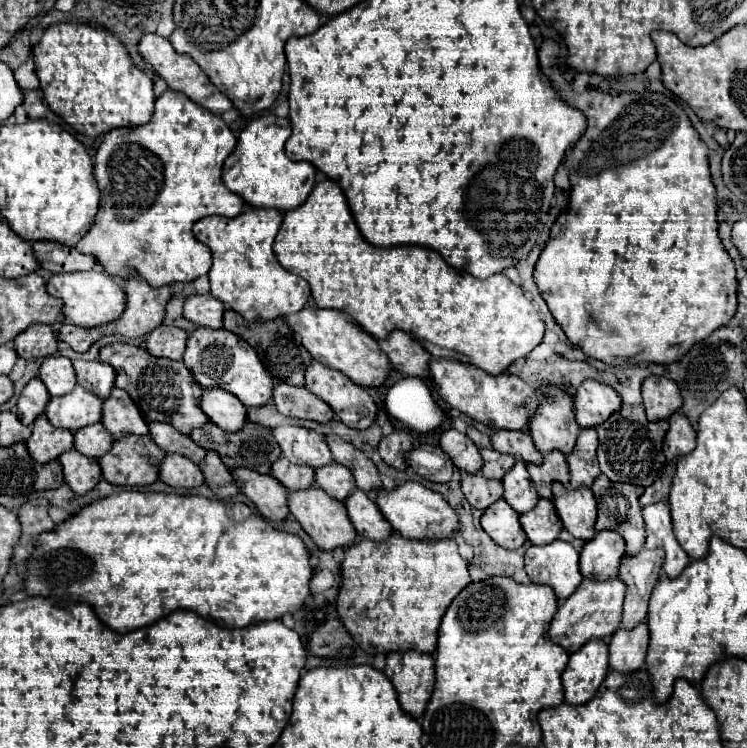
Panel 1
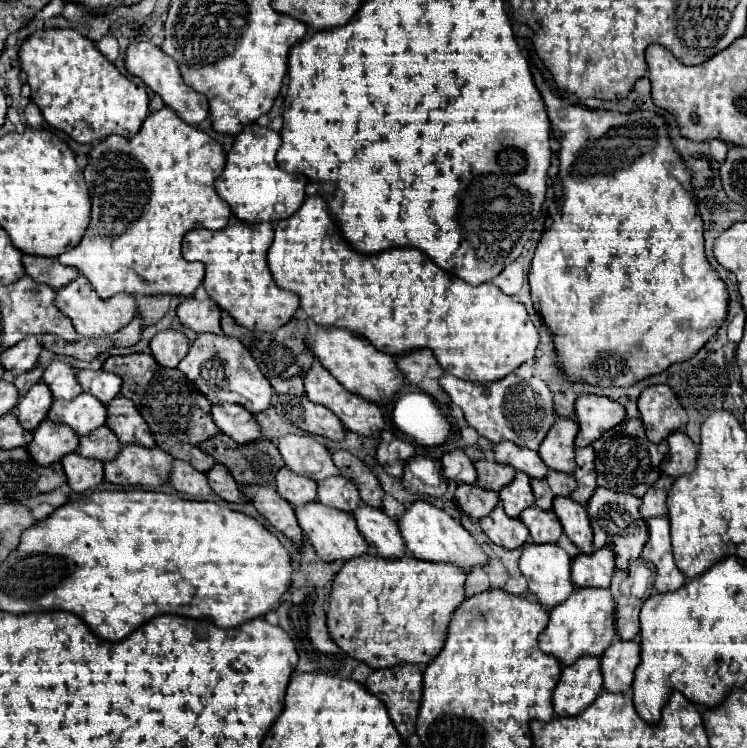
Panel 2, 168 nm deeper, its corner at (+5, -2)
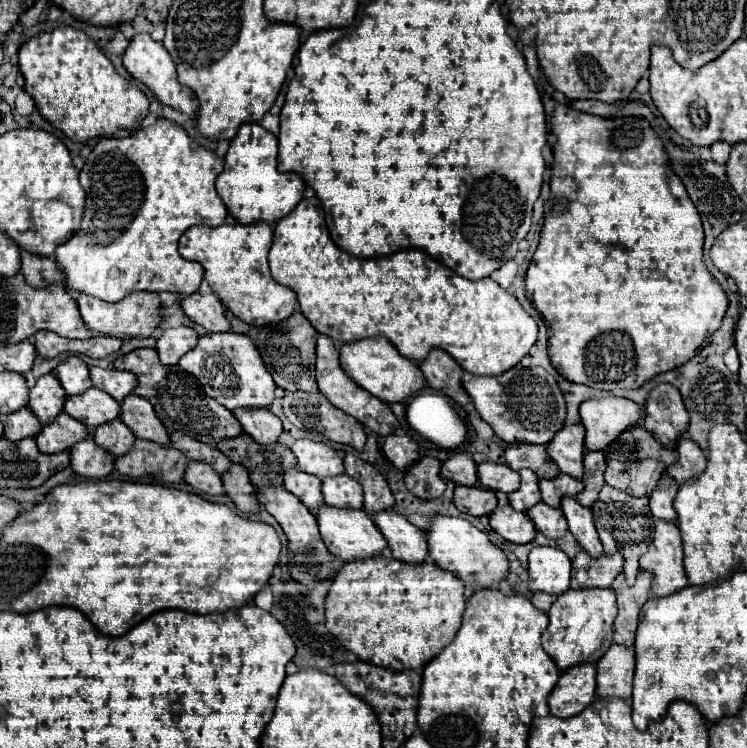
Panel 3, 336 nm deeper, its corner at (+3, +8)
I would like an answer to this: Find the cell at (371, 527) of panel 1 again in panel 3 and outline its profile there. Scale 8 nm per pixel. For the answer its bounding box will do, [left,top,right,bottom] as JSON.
[372,511,426,563]

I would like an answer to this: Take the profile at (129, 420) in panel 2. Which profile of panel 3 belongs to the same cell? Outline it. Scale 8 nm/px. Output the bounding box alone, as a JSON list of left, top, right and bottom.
[122,395,170,447]

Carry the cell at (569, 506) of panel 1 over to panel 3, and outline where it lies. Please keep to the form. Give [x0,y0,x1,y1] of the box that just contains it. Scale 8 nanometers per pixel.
[562,497,602,557]

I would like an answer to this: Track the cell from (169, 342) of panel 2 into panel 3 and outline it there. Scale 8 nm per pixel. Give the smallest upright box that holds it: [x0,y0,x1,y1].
[158,327,198,365]

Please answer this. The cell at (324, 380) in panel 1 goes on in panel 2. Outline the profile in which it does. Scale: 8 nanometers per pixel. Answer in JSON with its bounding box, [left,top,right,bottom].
[304,361,384,437]

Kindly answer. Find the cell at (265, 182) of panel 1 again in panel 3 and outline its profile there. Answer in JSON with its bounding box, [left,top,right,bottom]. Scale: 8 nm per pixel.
[216,123,304,225]

